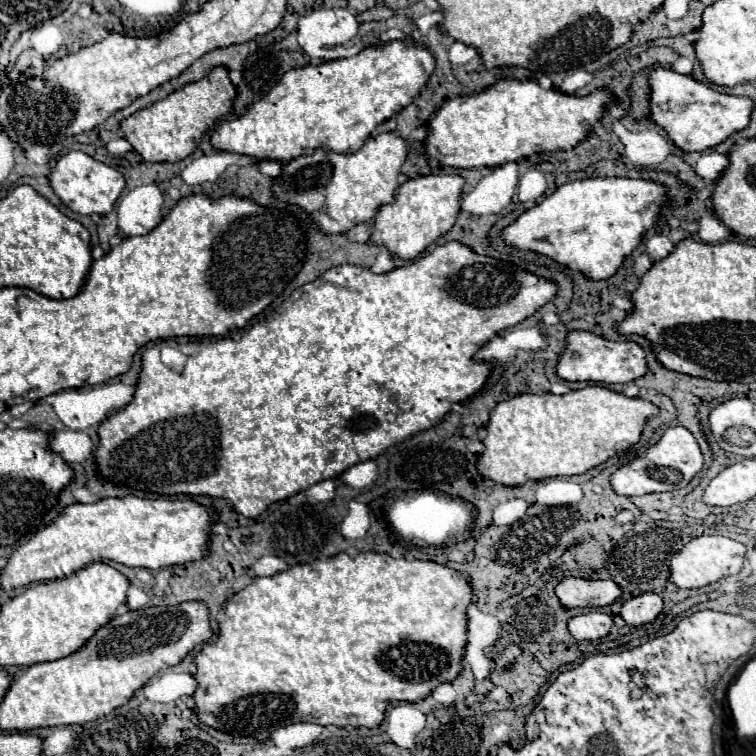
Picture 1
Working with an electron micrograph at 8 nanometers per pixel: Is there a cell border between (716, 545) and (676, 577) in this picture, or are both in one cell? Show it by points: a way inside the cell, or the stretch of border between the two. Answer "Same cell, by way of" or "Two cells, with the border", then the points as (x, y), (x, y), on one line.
Same cell, by way of (694, 566)

